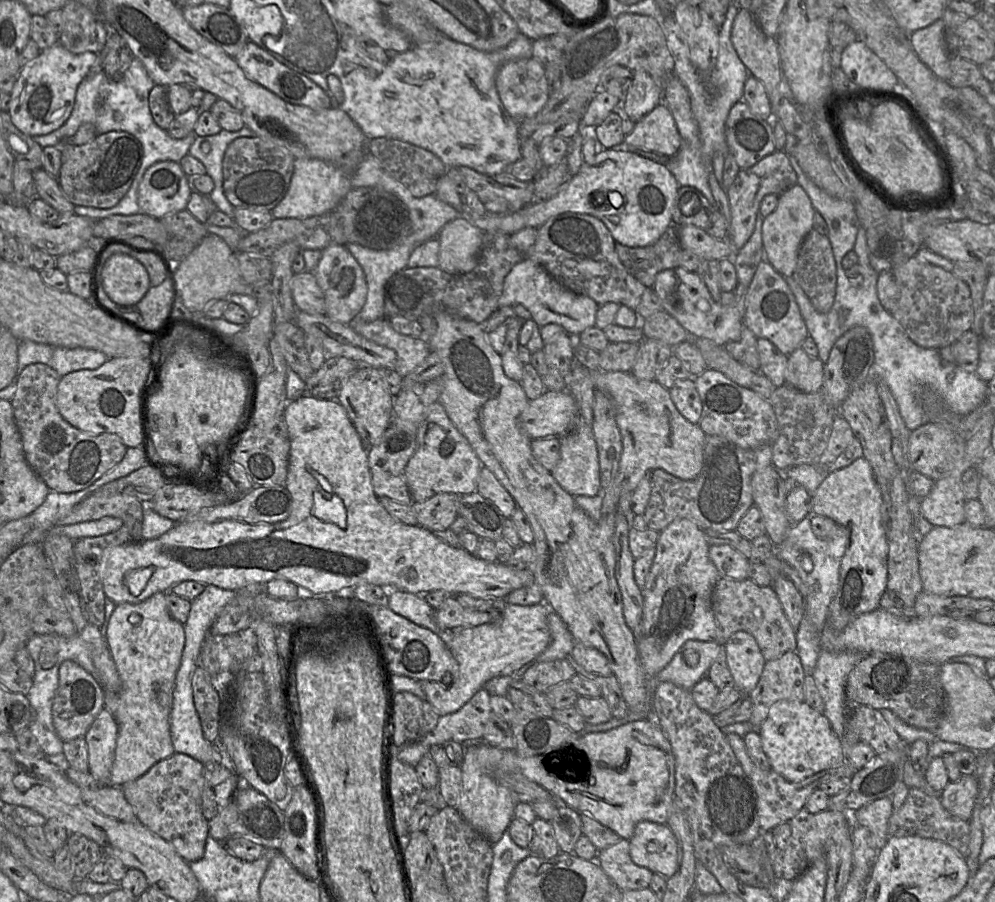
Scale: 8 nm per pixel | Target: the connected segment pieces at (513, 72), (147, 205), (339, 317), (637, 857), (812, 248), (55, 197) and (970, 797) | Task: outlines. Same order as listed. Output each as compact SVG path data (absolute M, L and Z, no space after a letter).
M533 57L504 63L495 85L505 110L518 125L540 111L549 98L544 66Z
M162 161L145 171L138 187L137 203L142 214L160 219L186 210L191 193L188 176L180 164Z
M331 245L322 250L314 275L324 295L325 314L334 322L349 325L363 308L367 295L367 283L360 264L345 245Z
M641 821L635 826L629 839L630 857L641 867L665 878L671 877L678 868L676 838L666 824Z
M815 229L806 235L791 277L818 312L826 313L831 309L836 294L837 266L827 235Z
M42 168L33 170L32 176L37 197L51 205L60 214L75 214L75 205L69 201L62 191L57 177L48 174Z
M963 775L956 782L950 782L939 794L942 806L953 816L969 820L979 793L979 781L974 775Z

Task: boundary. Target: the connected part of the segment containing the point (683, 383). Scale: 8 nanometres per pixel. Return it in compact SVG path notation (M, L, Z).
M693 379L677 381L669 389L670 397L680 414L690 423L697 424L702 414L702 403Z

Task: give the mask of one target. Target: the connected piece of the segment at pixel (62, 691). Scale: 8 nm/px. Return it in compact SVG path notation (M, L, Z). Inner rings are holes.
M74 661L61 663L58 686L52 702L52 721L58 737L64 742L84 737L98 714L104 709L104 689L85 669Z

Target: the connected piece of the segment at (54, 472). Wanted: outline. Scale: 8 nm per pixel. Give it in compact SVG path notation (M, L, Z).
M30 364L20 373L16 392L10 402L29 466L50 491L72 493L85 489L115 467L128 447L116 434L88 434L73 427L61 416L56 405L60 378L46 364Z

